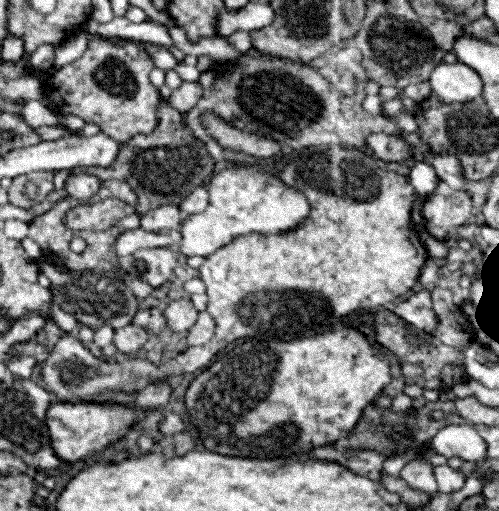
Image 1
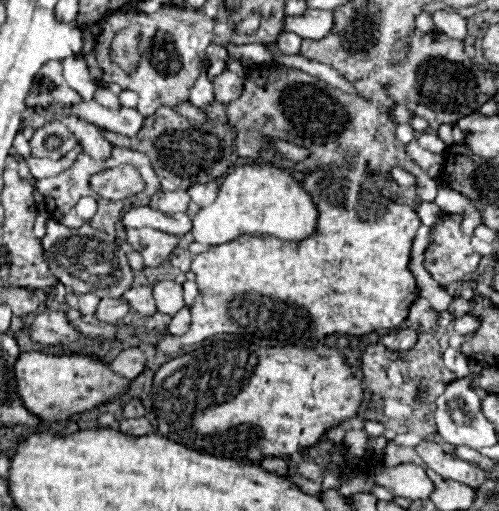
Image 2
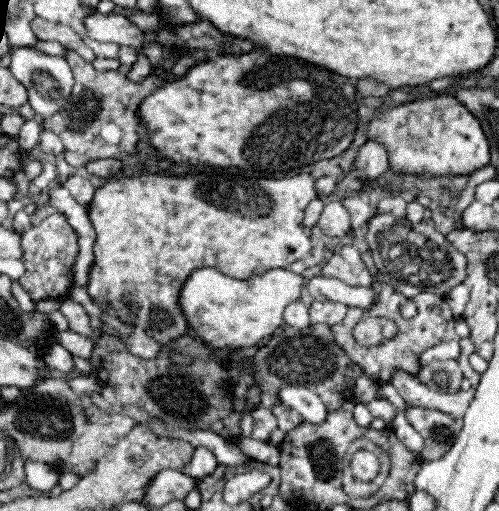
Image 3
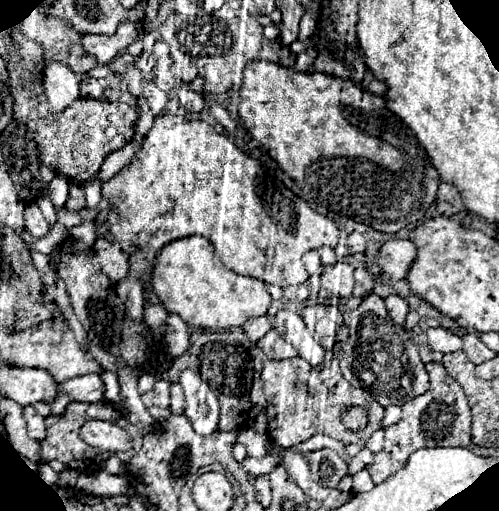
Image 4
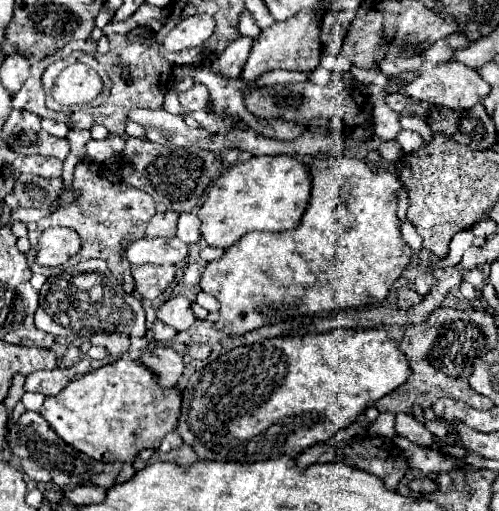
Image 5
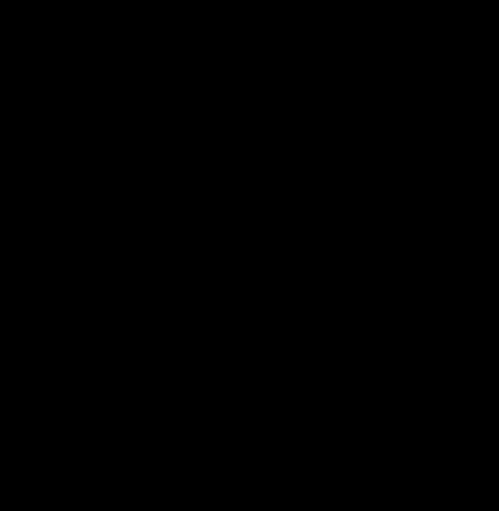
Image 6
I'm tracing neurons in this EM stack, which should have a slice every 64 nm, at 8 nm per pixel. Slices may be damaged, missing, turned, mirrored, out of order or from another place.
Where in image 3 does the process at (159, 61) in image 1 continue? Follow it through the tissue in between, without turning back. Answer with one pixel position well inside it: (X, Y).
(257, 450)

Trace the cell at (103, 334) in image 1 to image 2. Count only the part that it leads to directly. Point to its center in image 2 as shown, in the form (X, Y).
(88, 303)

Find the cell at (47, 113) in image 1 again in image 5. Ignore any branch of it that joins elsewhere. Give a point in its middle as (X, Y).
(53, 127)

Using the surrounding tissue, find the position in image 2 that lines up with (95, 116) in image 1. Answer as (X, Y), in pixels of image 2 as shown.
(131, 84)

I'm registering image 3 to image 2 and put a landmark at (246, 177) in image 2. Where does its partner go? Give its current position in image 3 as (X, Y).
(250, 334)

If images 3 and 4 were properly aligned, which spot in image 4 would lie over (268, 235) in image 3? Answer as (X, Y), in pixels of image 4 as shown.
(277, 251)

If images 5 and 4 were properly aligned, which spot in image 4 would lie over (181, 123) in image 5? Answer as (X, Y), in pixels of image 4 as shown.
(184, 389)

